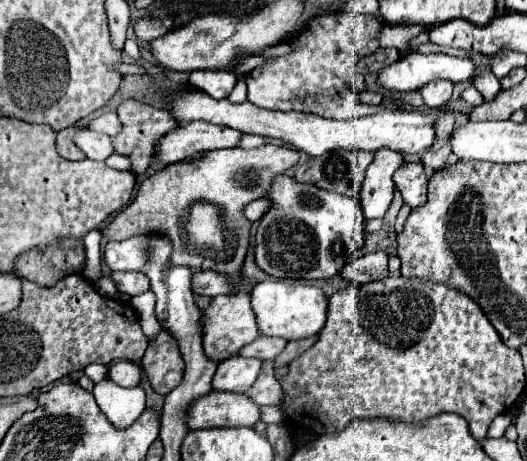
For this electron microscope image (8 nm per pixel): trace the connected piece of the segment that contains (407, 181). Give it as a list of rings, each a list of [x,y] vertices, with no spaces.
[[[419,162],[403,164],[395,174],[395,186],[401,190],[403,200],[411,210],[427,202],[427,174]]]

